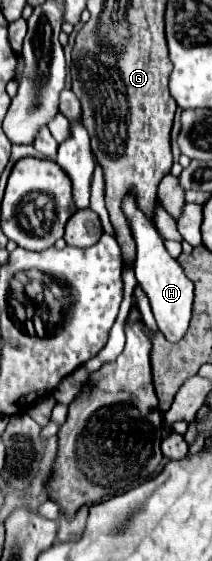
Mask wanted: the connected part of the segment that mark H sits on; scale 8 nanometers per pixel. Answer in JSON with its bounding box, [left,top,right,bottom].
[122,196,194,342]

